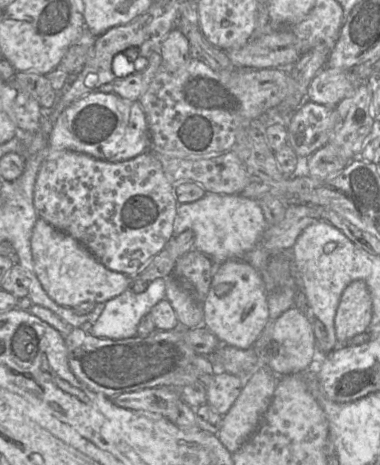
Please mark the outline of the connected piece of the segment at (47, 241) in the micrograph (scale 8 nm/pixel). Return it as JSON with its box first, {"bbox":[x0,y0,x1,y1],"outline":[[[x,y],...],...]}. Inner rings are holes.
{"bbox":[31,217,131,307],"outline":[[[40,217],[33,228],[31,248],[38,280],[48,296],[61,306],[75,307],[87,301],[105,303],[131,288],[131,277],[106,268],[82,243]]]}

